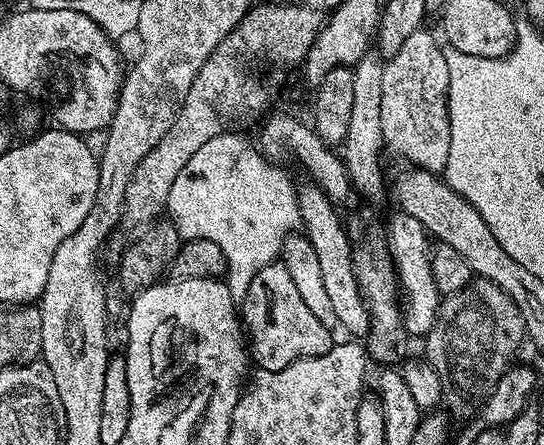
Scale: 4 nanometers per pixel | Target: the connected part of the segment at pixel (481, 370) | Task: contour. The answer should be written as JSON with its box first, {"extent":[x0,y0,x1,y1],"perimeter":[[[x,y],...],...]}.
{"extent":[423,281,525,405],"perimeter":[[[474,281],[459,293],[442,298],[435,325],[423,339],[423,355],[439,375],[448,398],[481,405],[509,370],[513,354],[525,338],[523,317],[511,297],[499,285]]]}

